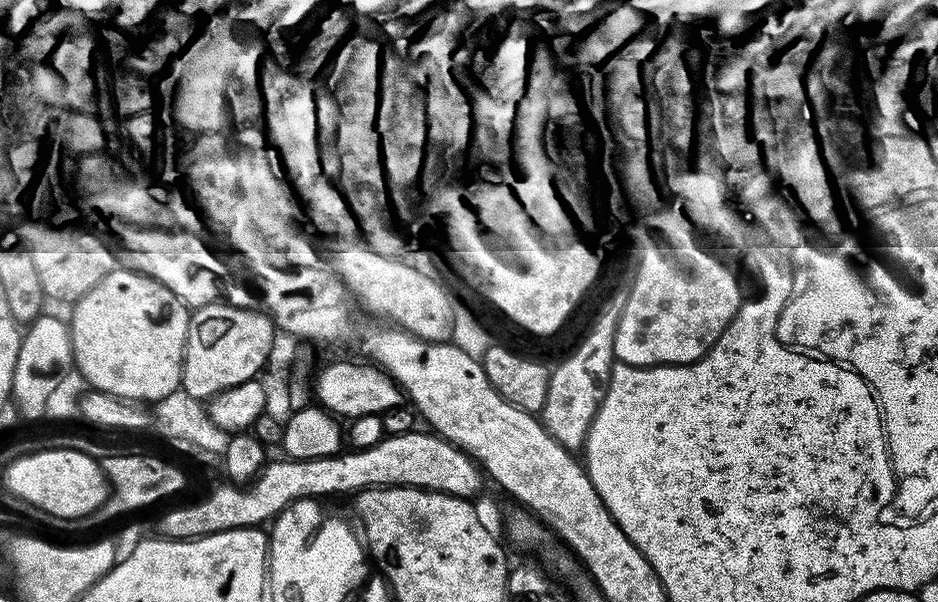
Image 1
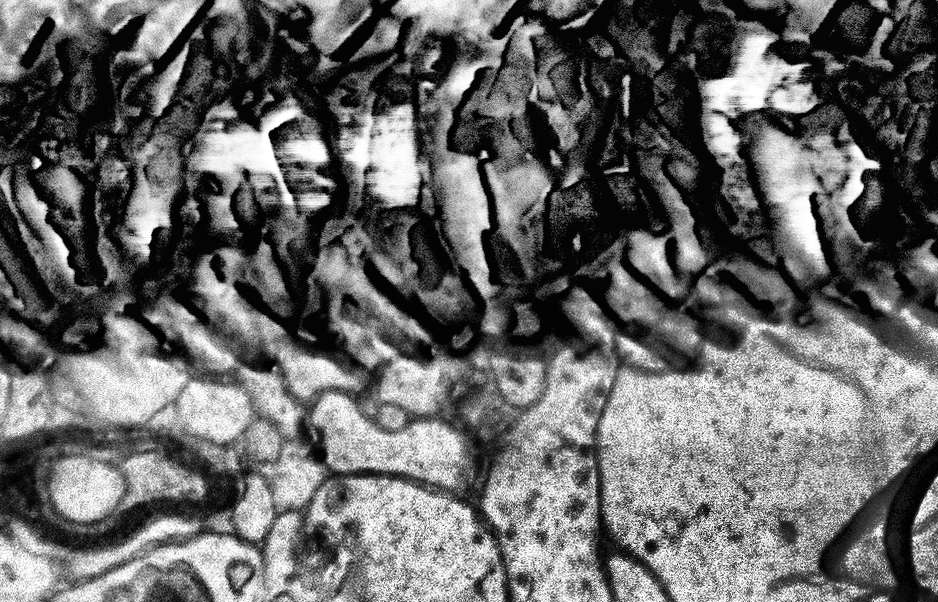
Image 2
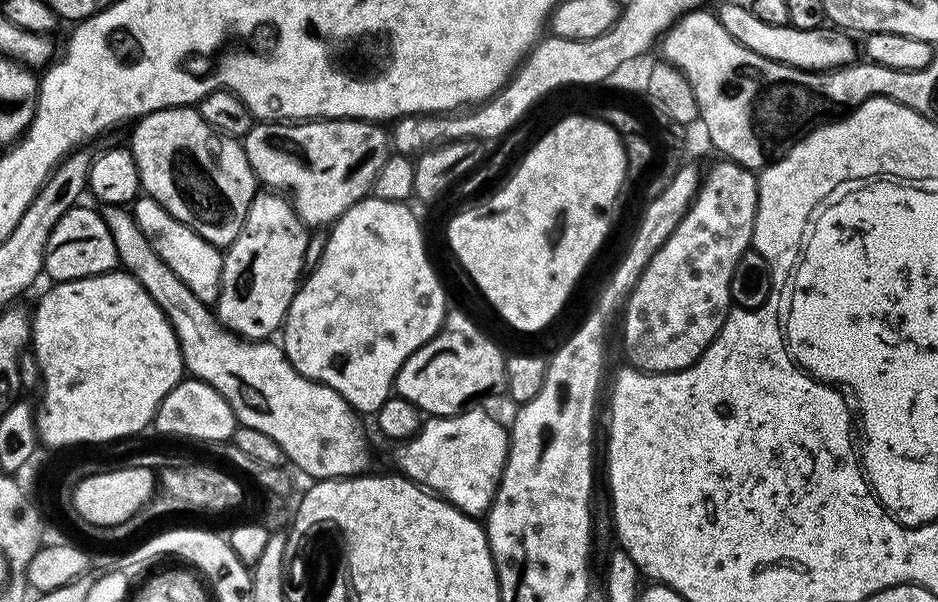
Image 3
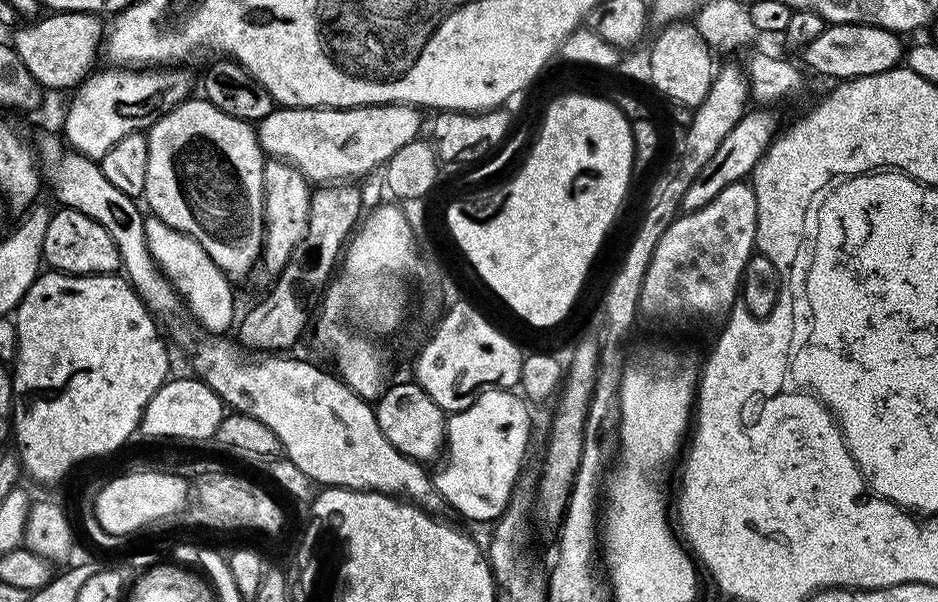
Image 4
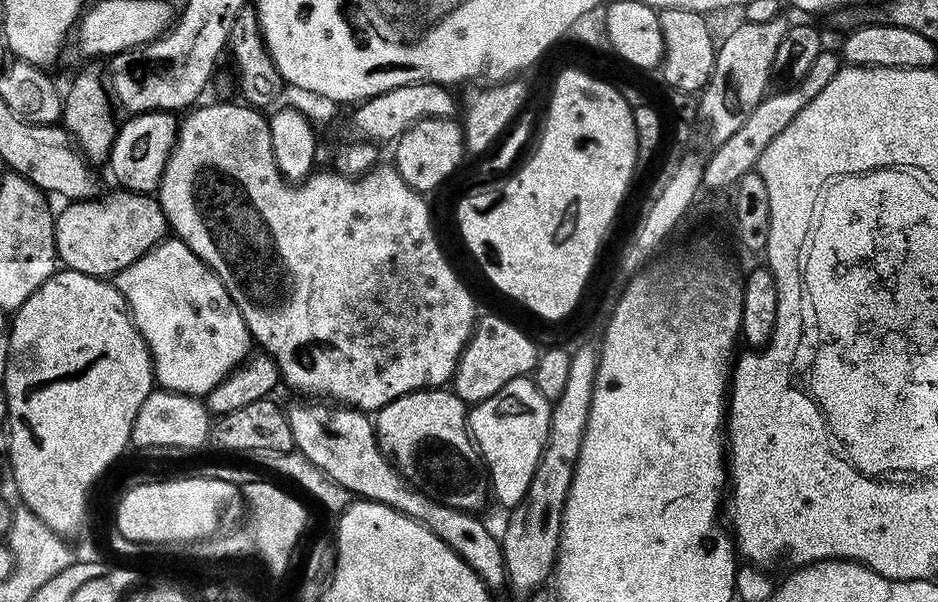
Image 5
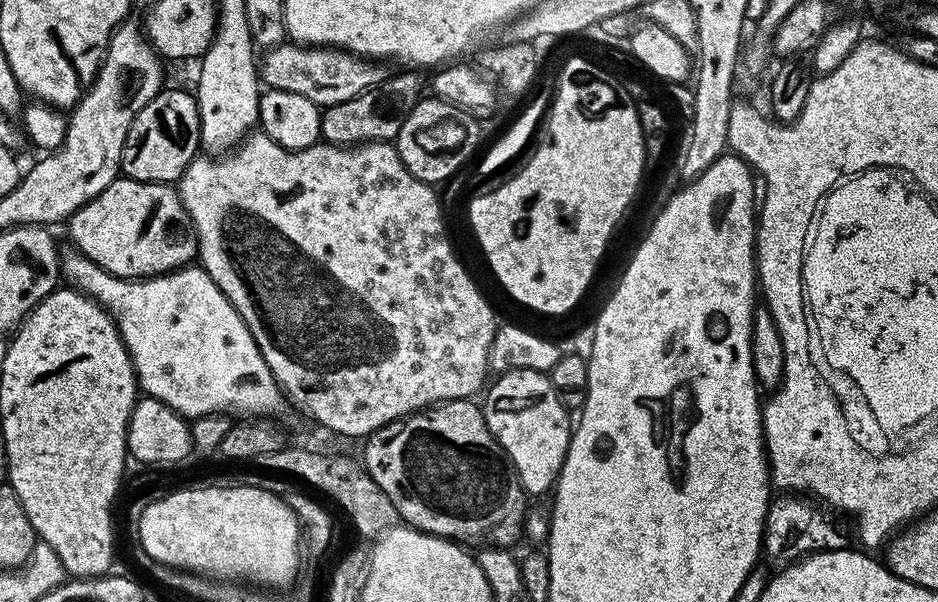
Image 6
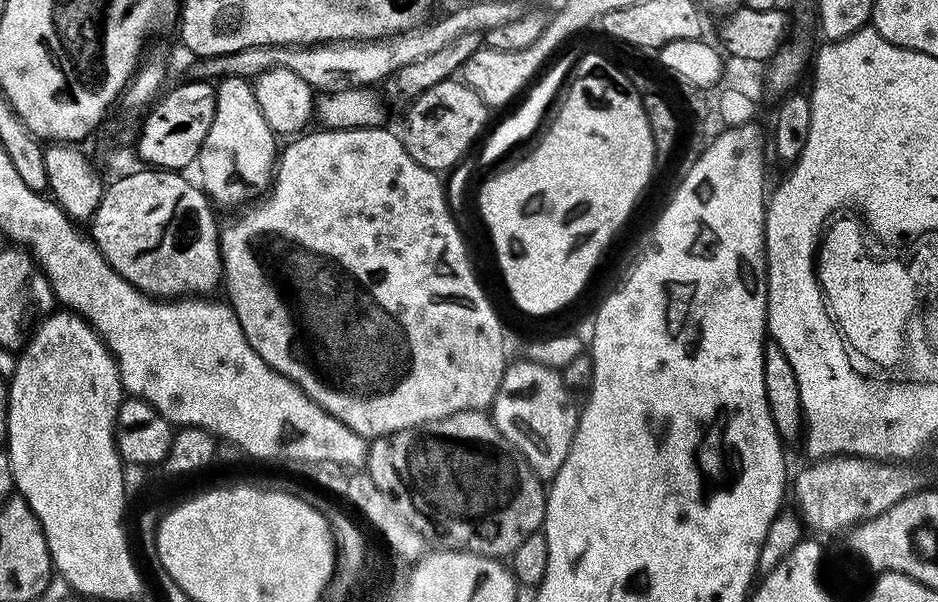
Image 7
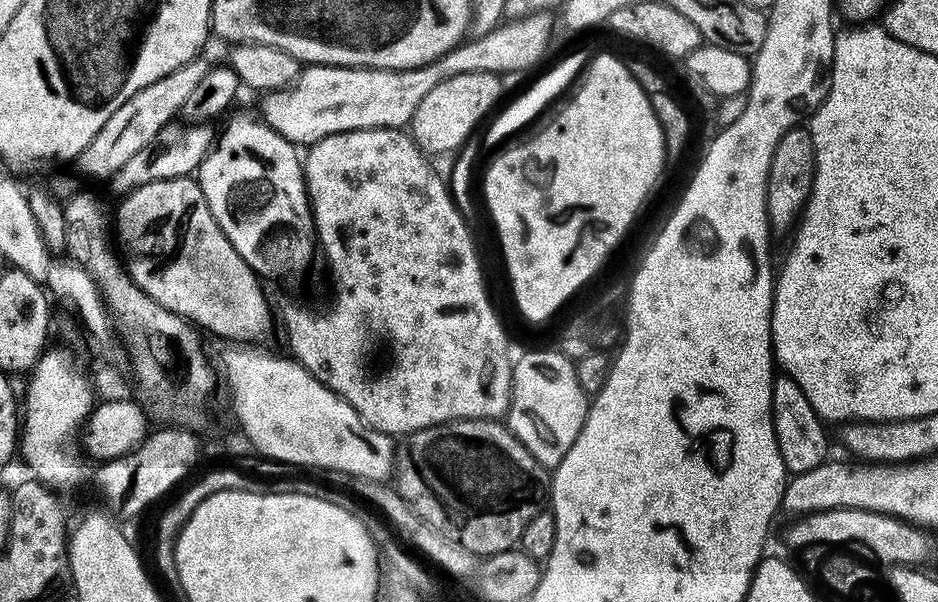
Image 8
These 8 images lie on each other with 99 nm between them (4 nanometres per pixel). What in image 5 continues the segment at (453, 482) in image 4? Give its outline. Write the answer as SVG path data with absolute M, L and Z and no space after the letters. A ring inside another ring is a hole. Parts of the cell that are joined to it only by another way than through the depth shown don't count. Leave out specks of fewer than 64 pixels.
M527 375L514 378L502 386L492 397L477 403L468 414L468 430L472 433L479 455L482 457L487 475L490 477L490 492L505 504L505 509L511 510L527 494L531 480L534 478L536 467L547 446L548 435L551 432L551 416L553 405L538 390L535 379Z

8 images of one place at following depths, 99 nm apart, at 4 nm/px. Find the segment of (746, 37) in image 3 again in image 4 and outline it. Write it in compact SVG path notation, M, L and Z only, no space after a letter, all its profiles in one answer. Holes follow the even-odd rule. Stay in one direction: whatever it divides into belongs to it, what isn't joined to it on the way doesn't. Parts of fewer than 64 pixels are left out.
M831 24L822 34L803 47L805 62L816 72L835 81L868 77L897 67L904 56L901 37L882 27L869 24Z

